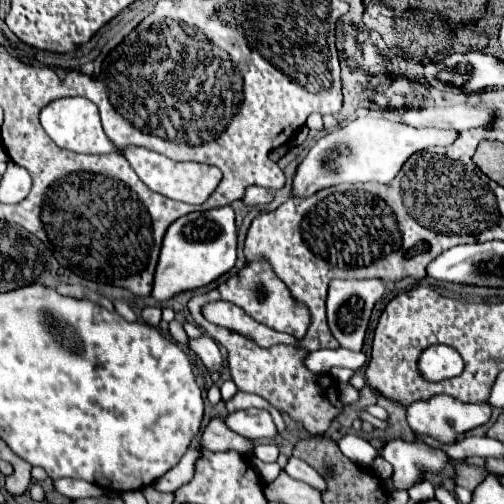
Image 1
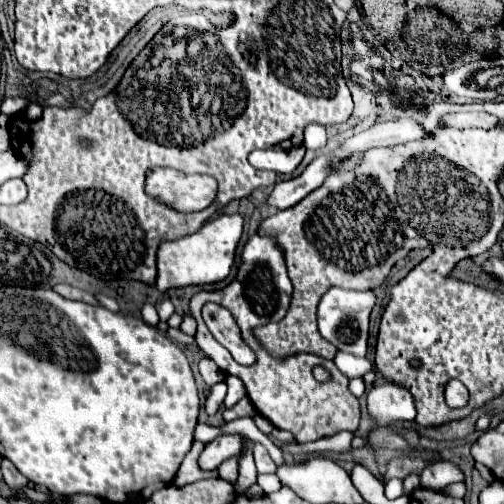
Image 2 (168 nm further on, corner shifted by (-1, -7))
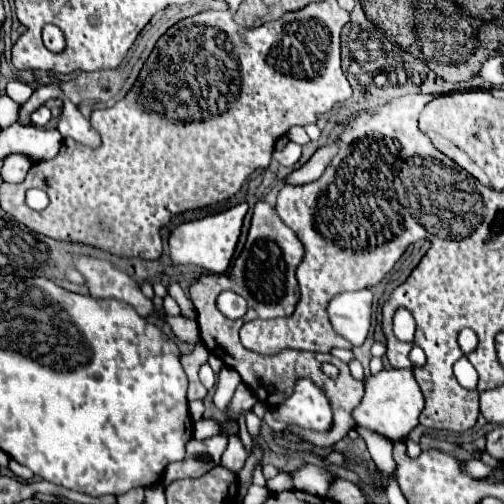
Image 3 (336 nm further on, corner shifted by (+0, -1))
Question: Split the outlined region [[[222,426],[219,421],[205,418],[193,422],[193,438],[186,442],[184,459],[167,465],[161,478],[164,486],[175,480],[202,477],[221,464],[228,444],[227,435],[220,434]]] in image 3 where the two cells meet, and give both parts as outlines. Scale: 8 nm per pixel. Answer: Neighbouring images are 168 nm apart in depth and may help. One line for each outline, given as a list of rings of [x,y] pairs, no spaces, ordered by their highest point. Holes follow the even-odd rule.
[[[201,418],[193,422],[193,439],[208,439],[213,435],[219,435],[224,430],[222,426],[219,421]]]
[[[213,435],[208,439],[189,439],[185,446],[184,459],[168,464],[161,482],[164,486],[172,481],[198,478],[212,472],[221,464],[222,454],[227,448],[227,435]]]

